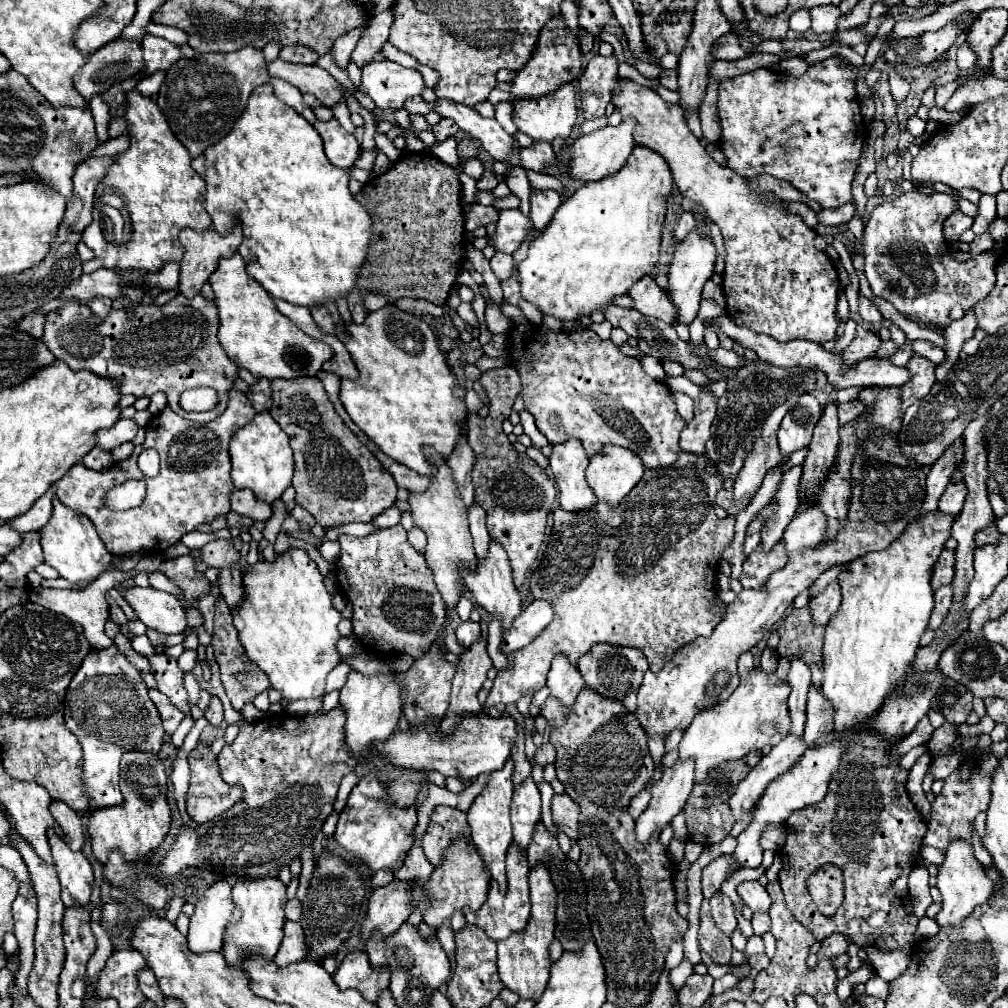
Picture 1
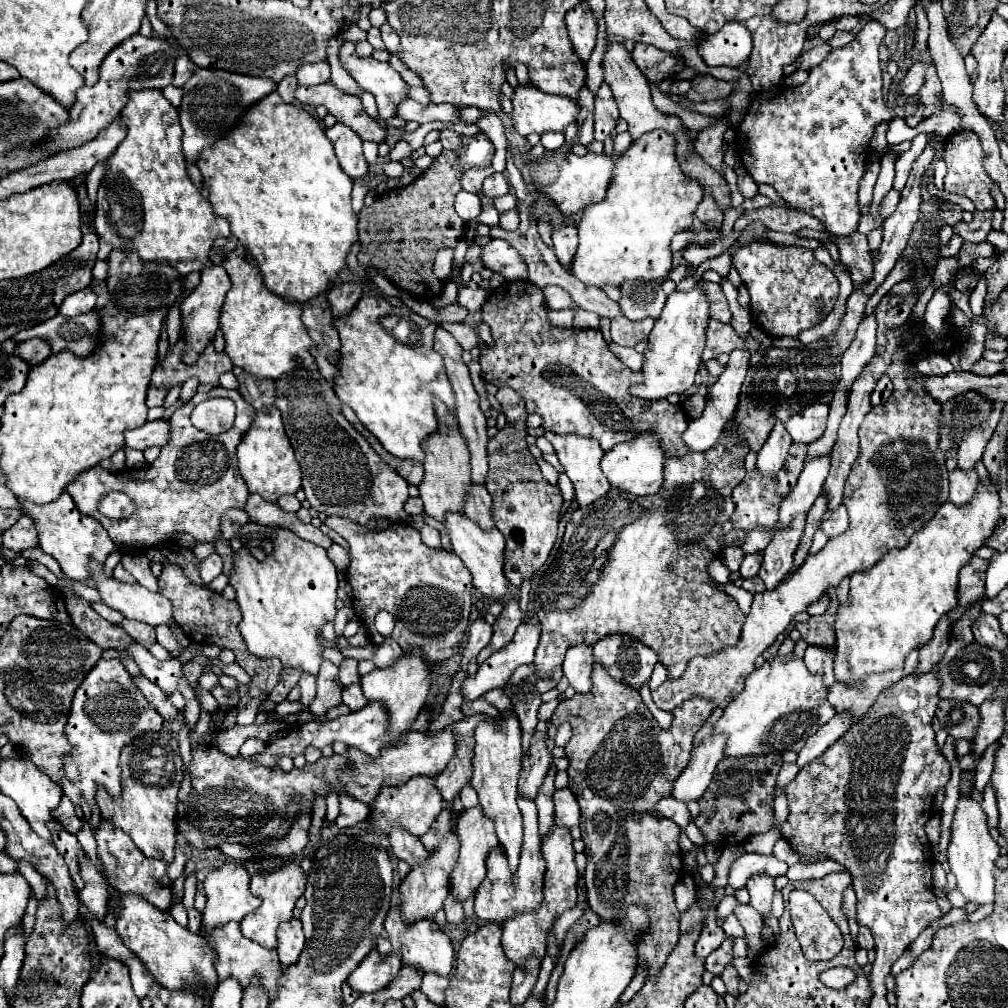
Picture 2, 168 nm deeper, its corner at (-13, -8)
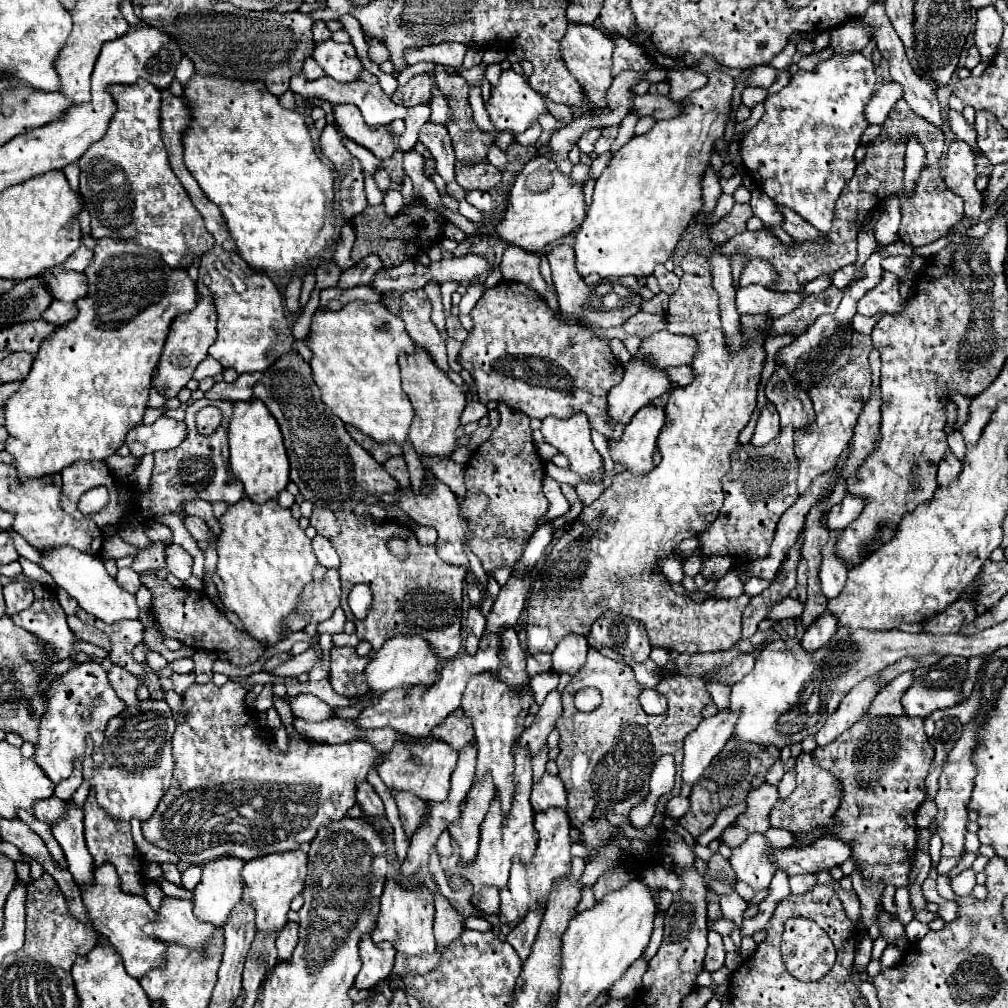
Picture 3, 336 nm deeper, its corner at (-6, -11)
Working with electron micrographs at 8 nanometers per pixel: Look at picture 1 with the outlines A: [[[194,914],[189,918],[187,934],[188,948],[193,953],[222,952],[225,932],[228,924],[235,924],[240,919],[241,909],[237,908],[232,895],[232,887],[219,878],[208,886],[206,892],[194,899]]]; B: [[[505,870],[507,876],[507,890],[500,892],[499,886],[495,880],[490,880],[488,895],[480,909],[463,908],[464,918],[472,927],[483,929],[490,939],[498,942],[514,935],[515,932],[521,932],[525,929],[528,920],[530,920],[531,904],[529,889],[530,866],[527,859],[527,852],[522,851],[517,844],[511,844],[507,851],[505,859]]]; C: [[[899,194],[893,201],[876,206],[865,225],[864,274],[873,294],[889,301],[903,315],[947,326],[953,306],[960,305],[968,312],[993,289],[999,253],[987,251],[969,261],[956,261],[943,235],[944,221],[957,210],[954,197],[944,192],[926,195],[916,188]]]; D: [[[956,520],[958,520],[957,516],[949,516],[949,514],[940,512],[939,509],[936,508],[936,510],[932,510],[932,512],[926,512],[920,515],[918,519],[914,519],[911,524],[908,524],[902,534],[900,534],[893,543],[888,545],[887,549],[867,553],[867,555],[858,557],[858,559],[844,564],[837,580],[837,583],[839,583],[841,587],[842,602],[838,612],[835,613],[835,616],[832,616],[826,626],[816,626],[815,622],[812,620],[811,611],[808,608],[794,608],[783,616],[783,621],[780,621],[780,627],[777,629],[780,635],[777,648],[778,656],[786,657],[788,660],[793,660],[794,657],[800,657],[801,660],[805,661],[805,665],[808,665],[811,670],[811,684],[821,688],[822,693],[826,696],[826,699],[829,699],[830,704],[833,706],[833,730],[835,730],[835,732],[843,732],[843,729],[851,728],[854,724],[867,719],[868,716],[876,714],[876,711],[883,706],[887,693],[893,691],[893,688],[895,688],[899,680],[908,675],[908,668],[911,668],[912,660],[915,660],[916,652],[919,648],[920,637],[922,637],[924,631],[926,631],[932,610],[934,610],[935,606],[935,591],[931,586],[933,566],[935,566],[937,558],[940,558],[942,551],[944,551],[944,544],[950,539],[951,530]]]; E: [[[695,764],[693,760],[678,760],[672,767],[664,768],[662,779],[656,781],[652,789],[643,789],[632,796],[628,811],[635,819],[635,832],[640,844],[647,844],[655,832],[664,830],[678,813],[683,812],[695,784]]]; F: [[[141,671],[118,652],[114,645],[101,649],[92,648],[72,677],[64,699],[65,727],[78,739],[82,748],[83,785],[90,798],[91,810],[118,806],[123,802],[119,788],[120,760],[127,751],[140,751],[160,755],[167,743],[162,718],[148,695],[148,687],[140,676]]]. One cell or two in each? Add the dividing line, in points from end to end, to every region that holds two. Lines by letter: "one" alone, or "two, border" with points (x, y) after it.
A: one
B: one
C: one
D: two, border (825, 626), (822, 642), (821, 687)
E: two, border (649, 790), (650, 799), (647, 806), (635, 819)
F: one

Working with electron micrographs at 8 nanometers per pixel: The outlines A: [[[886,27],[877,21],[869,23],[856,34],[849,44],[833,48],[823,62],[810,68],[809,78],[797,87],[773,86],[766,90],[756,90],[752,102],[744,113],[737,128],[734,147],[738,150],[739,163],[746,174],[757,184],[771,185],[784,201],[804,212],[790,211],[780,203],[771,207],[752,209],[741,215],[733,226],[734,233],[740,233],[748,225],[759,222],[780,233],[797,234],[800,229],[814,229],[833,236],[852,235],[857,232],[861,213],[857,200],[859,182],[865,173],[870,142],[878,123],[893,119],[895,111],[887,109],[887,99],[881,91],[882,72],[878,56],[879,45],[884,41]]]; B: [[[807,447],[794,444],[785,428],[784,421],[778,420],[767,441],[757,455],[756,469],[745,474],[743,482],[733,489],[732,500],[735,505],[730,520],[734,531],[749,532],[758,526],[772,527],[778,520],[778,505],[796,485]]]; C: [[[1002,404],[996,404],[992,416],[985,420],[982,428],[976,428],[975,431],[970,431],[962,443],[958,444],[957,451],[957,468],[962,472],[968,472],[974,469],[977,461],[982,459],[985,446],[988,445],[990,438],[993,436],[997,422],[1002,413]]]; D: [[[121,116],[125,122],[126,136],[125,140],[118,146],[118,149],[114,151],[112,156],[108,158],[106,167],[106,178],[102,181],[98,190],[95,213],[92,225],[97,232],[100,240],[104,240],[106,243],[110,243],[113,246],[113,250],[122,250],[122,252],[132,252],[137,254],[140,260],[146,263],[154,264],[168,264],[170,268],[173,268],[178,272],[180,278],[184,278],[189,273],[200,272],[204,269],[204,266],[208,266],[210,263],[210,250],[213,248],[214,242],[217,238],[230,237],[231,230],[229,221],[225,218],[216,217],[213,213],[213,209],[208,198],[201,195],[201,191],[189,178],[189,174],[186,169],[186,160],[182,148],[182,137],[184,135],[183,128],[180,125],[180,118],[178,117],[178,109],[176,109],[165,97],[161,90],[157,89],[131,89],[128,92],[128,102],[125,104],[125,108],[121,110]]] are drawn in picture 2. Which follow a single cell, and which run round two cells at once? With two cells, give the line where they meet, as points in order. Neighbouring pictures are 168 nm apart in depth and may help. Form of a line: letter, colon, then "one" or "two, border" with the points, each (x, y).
A: two, border (804, 212), (818, 218), (825, 225), (827, 231)
B: two, border (794, 444), (789, 448), (783, 467), (779, 471), (769, 476), (763, 476), (755, 470)
C: one
D: one

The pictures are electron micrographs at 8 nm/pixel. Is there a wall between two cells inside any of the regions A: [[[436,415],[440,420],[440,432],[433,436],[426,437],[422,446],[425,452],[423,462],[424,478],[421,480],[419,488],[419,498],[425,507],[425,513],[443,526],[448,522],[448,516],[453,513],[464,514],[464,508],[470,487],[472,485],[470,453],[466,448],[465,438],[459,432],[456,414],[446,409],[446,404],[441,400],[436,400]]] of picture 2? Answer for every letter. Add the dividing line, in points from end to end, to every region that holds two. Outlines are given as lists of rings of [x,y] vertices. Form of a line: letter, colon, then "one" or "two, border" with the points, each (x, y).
A: one

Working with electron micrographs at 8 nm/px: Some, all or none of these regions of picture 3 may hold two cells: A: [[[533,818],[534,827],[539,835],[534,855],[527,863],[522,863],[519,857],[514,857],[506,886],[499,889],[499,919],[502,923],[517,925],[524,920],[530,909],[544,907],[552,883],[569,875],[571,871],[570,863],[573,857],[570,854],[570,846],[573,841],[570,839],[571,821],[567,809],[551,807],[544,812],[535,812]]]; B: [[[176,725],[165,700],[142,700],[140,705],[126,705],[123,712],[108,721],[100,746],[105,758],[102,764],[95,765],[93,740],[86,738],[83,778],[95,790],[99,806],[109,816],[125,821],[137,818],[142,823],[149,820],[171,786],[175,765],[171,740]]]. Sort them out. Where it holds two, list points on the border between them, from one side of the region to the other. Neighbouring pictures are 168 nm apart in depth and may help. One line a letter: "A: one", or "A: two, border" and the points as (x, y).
A: one
B: one

